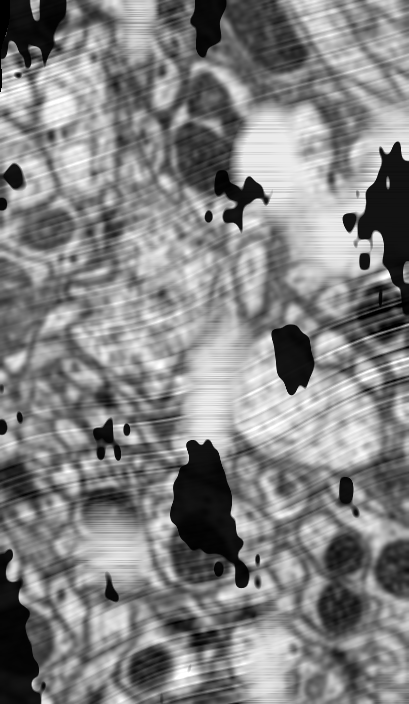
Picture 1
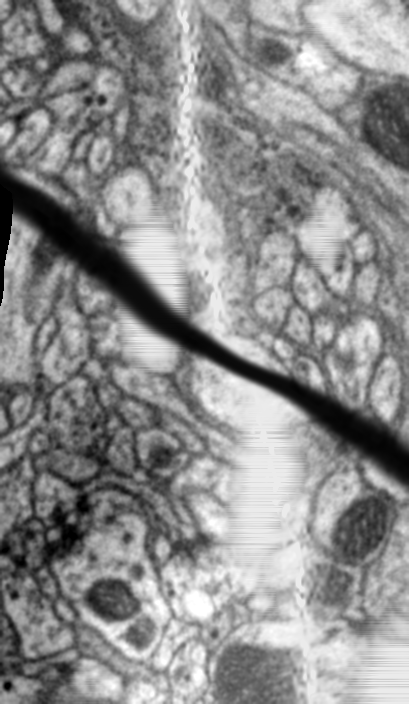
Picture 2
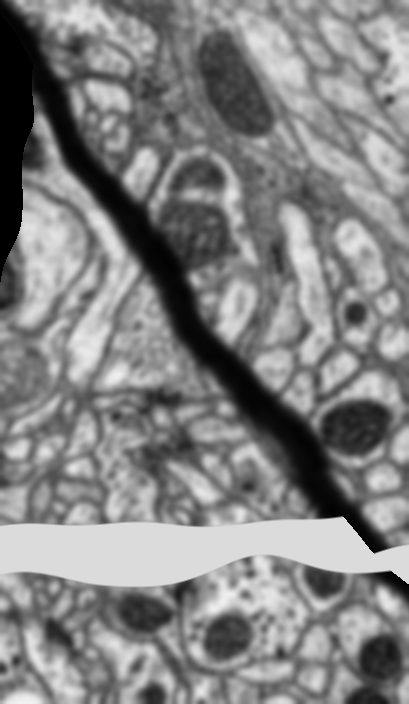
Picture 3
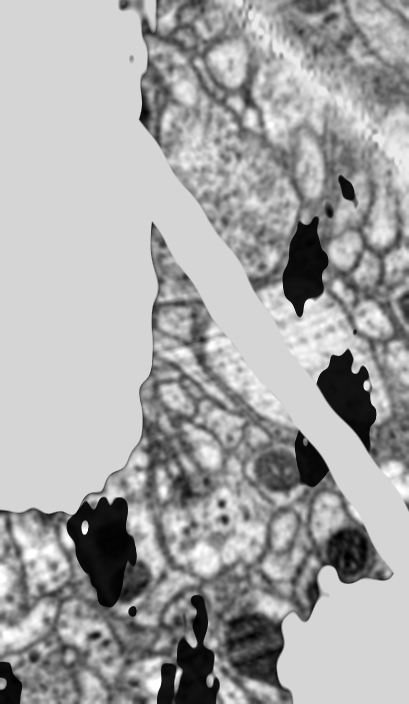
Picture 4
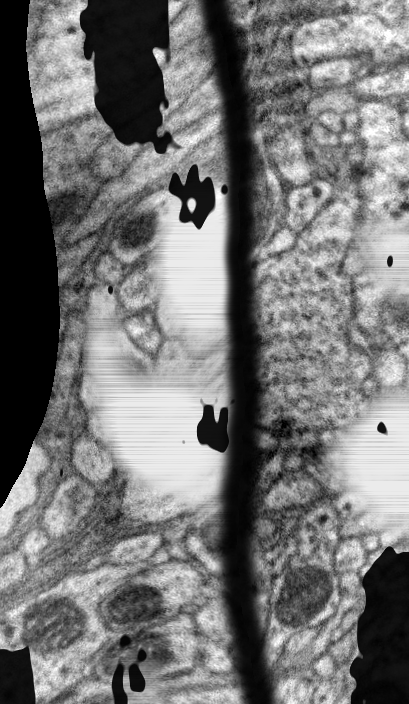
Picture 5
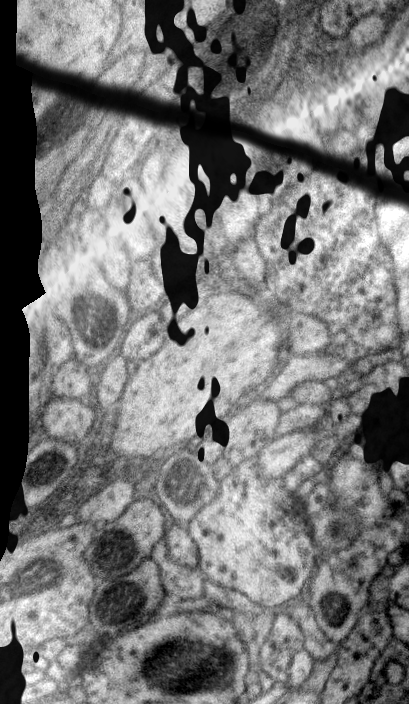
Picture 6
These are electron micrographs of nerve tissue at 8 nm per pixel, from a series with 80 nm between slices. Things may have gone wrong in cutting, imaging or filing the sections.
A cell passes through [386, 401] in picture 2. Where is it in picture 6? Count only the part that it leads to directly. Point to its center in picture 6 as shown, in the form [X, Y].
[56, 340]

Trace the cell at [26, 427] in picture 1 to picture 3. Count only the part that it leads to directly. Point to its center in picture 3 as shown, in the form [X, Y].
[75, 493]

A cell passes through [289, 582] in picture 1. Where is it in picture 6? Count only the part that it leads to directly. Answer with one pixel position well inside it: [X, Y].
[181, 548]

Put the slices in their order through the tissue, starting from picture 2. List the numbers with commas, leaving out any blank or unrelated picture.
2, 4, 6, 3, 5, 1

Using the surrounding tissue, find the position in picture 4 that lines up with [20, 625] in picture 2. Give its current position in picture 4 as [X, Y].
[23, 555]

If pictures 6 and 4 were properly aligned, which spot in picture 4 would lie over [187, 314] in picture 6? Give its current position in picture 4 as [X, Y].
[329, 299]

